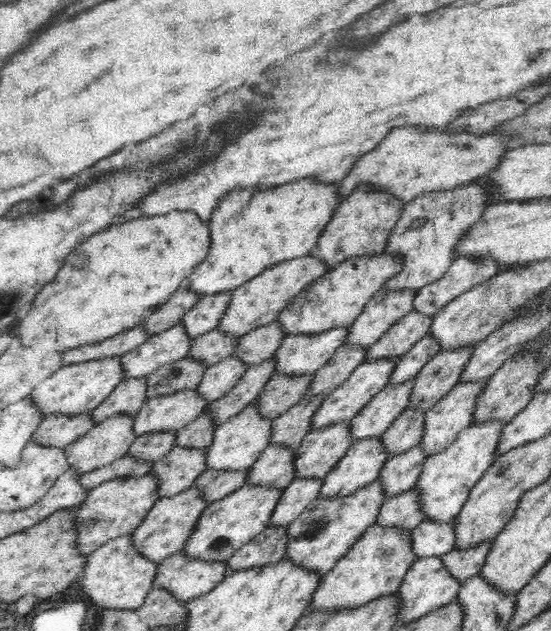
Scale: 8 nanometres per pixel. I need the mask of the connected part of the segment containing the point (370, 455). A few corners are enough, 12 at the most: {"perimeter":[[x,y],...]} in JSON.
{"perimeter":[[381,436],[354,442],[317,497],[333,498],[379,478],[390,458]]}

